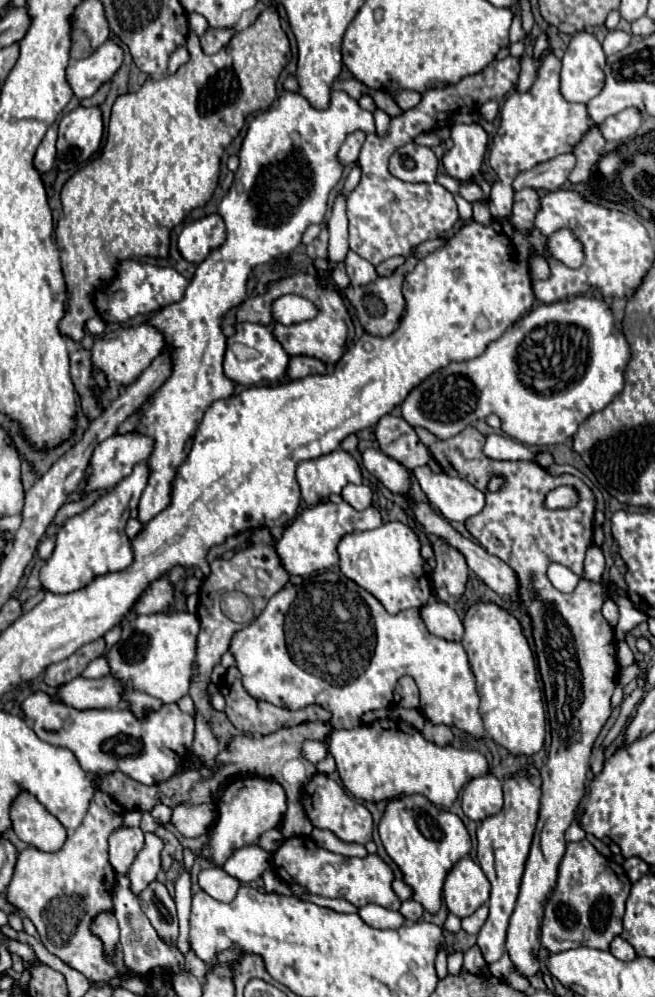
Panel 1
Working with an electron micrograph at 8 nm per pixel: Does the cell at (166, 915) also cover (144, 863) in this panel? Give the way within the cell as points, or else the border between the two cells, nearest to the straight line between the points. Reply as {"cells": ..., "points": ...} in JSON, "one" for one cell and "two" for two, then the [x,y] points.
{"cells":"two","points":[[138,896],[153,880],[160,878]]}

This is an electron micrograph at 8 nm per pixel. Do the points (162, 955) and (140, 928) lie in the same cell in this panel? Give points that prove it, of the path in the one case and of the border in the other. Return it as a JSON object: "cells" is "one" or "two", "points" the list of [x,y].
{"cells":"one","points":[[162,951]]}

